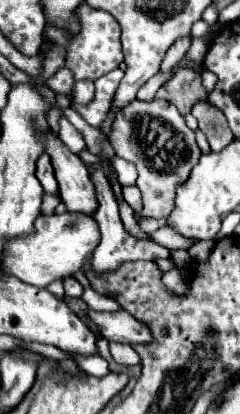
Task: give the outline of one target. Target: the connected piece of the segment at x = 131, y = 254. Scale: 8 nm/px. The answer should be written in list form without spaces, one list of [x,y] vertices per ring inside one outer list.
[[[93,163],[91,165],[93,171],[91,171],[91,181],[95,185],[95,195],[97,195],[97,209],[95,209],[95,221],[99,221],[99,229],[101,229],[101,243],[99,243],[99,249],[95,249],[95,255],[91,257],[91,267],[93,267],[93,273],[97,275],[103,275],[103,273],[113,273],[117,271],[123,263],[127,261],[137,261],[137,259],[143,259],[143,261],[157,261],[157,259],[167,259],[169,257],[169,249],[155,243],[155,241],[149,241],[149,239],[137,239],[135,235],[131,235],[125,227],[123,227],[123,221],[119,217],[119,205],[117,205],[117,199],[113,195],[113,189],[105,177],[105,171],[103,171],[103,165],[101,163]]]

